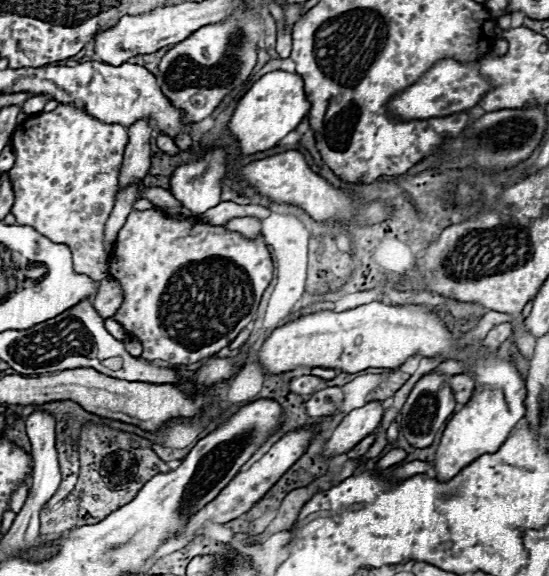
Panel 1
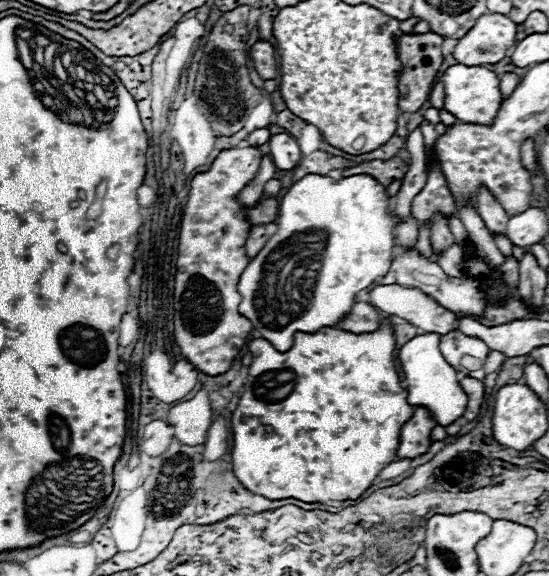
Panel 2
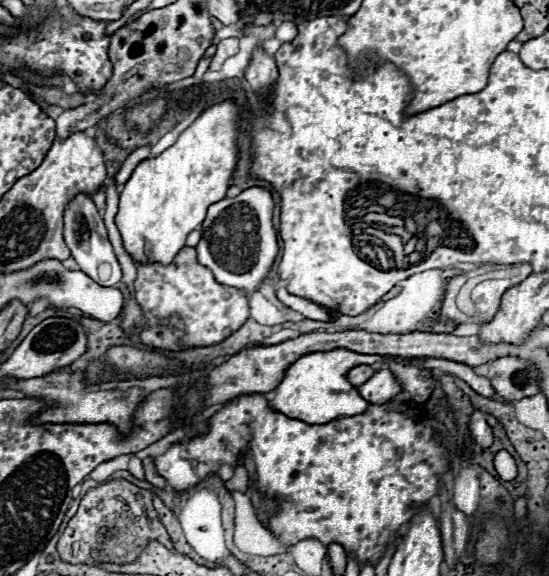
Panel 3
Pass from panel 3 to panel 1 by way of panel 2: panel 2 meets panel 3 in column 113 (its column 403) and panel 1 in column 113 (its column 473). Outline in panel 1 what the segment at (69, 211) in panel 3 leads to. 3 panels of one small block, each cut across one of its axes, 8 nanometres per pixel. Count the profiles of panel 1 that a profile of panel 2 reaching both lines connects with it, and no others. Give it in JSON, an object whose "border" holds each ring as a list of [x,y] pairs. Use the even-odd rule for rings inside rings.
{"border":[[[104,278],[94,296],[94,308],[102,318],[112,318],[116,314],[116,310],[120,308],[122,300],[124,300],[124,296],[122,296],[122,288],[120,288],[118,280]]]}

